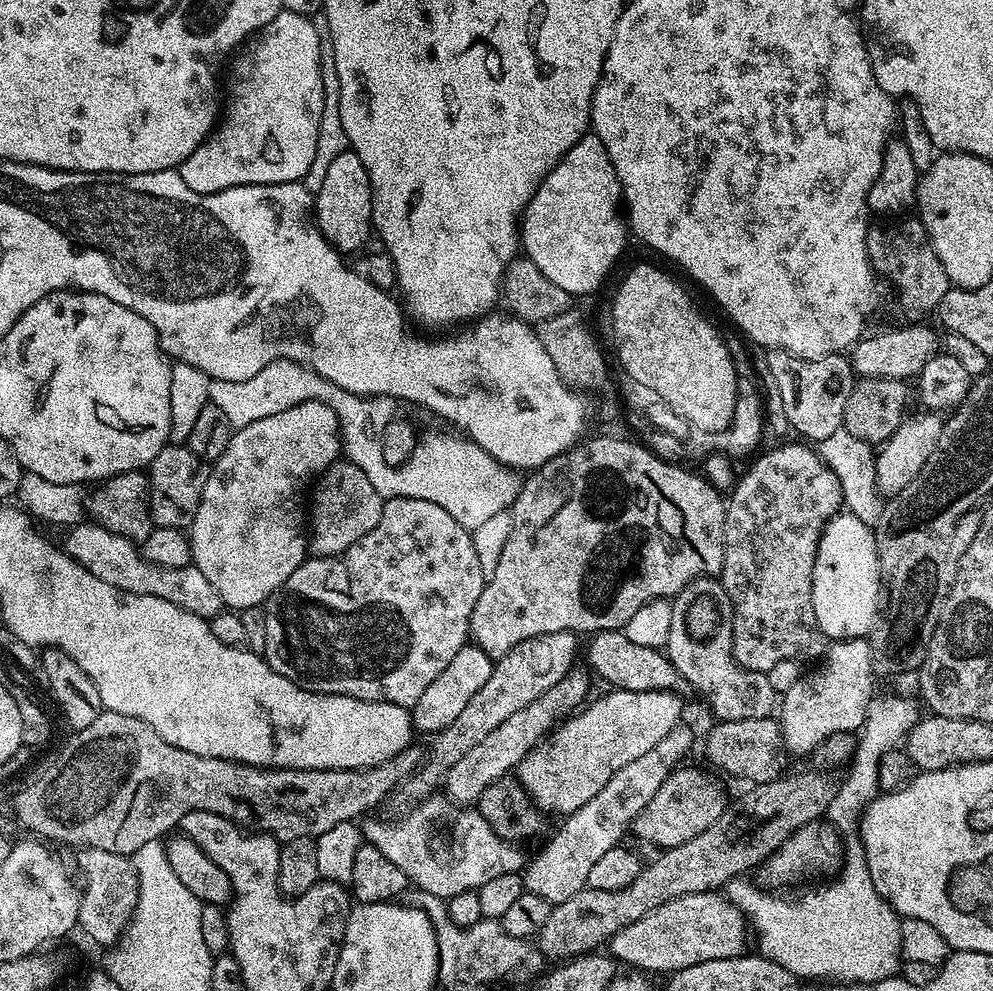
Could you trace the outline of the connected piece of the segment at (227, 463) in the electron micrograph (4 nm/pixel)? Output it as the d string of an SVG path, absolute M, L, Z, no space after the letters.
M311 400L302 402L298 406L290 406L290 410L282 410L282 414L270 414L270 418L262 418L258 422L250 422L250 426L237 428L233 431L230 442L226 450L211 465L208 481L202 490L202 498L198 502L198 514L194 514L194 522L190 529L190 539L192 541L192 563L198 570L202 570L202 575L214 585L214 590L222 594L222 602L225 609L243 610L246 608L261 607L271 598L298 570L298 566L304 563L309 555L310 549L306 539L306 532L300 529L300 496L299 492L303 490L304 484L311 485L336 459L341 455L342 441L340 438L340 420L334 414L330 406L326 406L321 400Z

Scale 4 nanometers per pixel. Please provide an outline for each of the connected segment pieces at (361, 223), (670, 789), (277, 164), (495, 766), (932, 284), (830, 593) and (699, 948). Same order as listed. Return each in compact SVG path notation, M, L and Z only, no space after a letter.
M349 150L330 162L326 178L322 178L322 190L314 194L314 219L326 242L341 254L357 252L373 235L372 187L366 166L362 166L362 158L358 158L358 154Z
M680 766L669 774L654 798L634 818L630 832L648 844L657 844L660 850L682 846L682 842L690 842L694 834L702 834L706 826L718 822L725 807L726 799L718 781L711 780L700 768Z
M281 10L255 38L239 49L231 64L232 77L228 84L226 80L226 107L222 119L212 135L180 164L178 171L182 182L198 194L210 194L247 184L303 181L306 170L310 170L310 162L314 162L314 150L318 150L318 122L322 122L324 105L322 66L318 62L318 33L314 31L314 22L302 14Z
M579 670L567 672L557 684L546 690L546 694L530 702L530 706L522 706L522 710L517 710L513 716L506 718L506 722L502 722L502 726L497 726L486 739L478 742L478 746L466 750L466 754L462 754L462 758L458 758L454 766L450 766L444 778L442 788L448 799L461 806L475 805L490 783L509 775L519 765L523 756L531 752L553 731L554 725L561 719L560 712L575 713L589 699L589 673L584 672Z
M908 218L884 222L888 224L873 223L866 234L866 254L876 275L896 287L905 321L920 322L928 318L924 316L931 317L935 313L938 302L942 302L942 294L948 292L950 285L946 270L942 270L942 262L938 262L938 254L934 254L934 246L928 240L924 224L918 218L904 219Z
M841 511L826 525L820 536L820 545L814 558L812 575L812 601L814 618L829 641L859 640L867 637L877 622L882 608L882 581L880 579L880 559L876 553L875 531L862 518L852 512Z
M714 891L682 894L670 902L662 902L662 906L638 918L638 922L618 930L618 934L614 934L612 939L607 941L606 948L621 965L632 964L628 966L648 974L653 974L652 972L671 974L678 970L686 970L686 966L698 966L698 962L743 956L749 951L748 940L750 944L750 924L740 911L740 906L732 903L727 895Z

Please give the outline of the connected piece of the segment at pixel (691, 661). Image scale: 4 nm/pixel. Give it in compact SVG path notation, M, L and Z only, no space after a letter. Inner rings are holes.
M701 576L689 582L671 601L672 617L670 634L666 645L666 655L678 670L687 685L697 688L704 695L706 703L712 707L717 721L745 720L746 718L766 718L772 716L778 708L778 693L770 686L768 673L749 672L737 662L732 653L732 603L719 579Z

